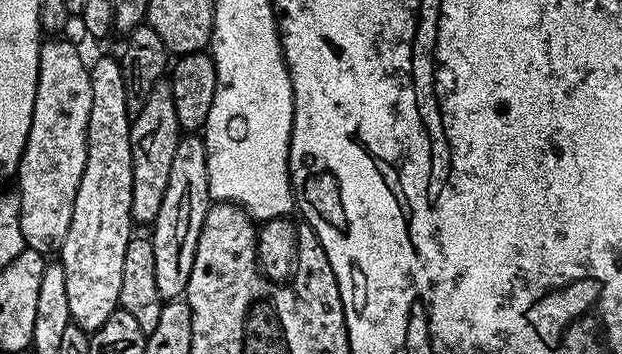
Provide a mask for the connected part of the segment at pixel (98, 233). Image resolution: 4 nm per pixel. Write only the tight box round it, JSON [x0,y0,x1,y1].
[58,55,134,334]

